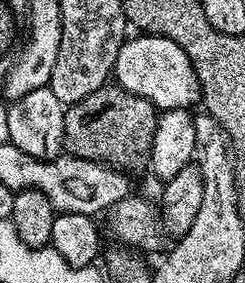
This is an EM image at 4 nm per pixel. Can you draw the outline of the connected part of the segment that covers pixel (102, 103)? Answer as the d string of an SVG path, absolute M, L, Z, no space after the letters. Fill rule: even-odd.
M106 83L101 88L89 93L81 101L68 106L64 113L62 143L64 152L79 157L81 160L95 160L116 167L127 173L145 167L148 164L150 147L153 144L158 110L153 103L137 94L130 94L116 83ZM69 115L73 115L73 127L81 123L81 115L89 115L89 131L81 139L81 147L73 143L77 135L69 131Z

